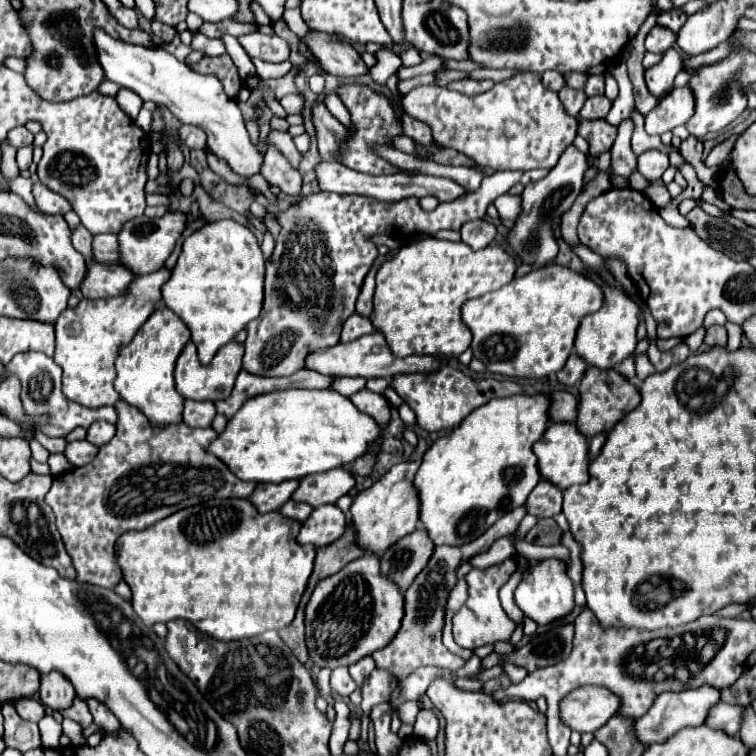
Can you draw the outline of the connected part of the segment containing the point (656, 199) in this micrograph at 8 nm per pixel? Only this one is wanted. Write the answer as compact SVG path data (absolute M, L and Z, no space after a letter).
M651 183L651 185L646 188L645 195L657 208L666 206L672 200L666 186L657 183Z

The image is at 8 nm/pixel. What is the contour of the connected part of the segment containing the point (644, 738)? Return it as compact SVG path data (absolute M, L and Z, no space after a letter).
M702 686L702 688L694 688L694 690L682 690L682 692L662 692L662 696L658 696L658 700L654 700L652 708L634 722L632 730L634 730L634 738L644 744L656 744L656 742L666 742L668 738L672 738L676 732L680 732L682 728L688 726L700 726L704 724L708 710L720 700L720 692L712 686Z

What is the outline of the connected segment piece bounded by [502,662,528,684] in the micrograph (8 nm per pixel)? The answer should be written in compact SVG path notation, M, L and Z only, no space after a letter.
M502 663L506 675L511 679L514 684L521 682L527 675L528 672L525 668L517 666L511 663Z

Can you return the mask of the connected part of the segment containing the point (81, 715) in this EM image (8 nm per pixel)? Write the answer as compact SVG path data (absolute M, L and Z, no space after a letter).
M80 698L74 700L74 706L72 706L72 708L62 710L62 716L78 722L82 728L88 728L88 726L92 724L92 716L90 716L90 712L88 712L88 708L86 708L86 702L80 700Z

